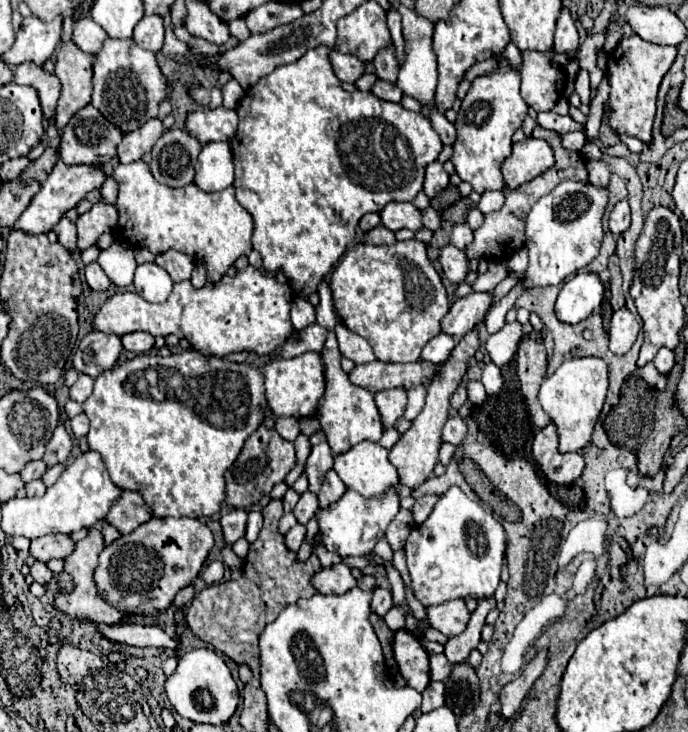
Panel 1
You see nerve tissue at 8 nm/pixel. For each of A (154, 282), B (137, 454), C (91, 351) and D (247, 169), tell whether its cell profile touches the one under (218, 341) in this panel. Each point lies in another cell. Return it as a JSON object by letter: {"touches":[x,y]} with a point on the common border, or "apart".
{"A":{"touches":[154,302]},"B":{"touches":[207,355]},"C":{"touches":[107,332]},"D":{"touches":[290,287]}}

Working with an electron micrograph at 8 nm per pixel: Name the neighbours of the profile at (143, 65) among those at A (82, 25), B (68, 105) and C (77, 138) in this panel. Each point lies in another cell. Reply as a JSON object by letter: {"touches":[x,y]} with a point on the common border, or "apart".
{"A":{"touches":[100,47]},"B":{"touches":[91,78]},"C":{"touches":[107,118]}}

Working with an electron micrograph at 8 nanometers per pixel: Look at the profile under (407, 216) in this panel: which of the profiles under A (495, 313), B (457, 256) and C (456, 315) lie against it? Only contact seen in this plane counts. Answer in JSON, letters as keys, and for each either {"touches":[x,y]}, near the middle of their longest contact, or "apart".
{"A":"apart","B":"apart","C":"apart"}

